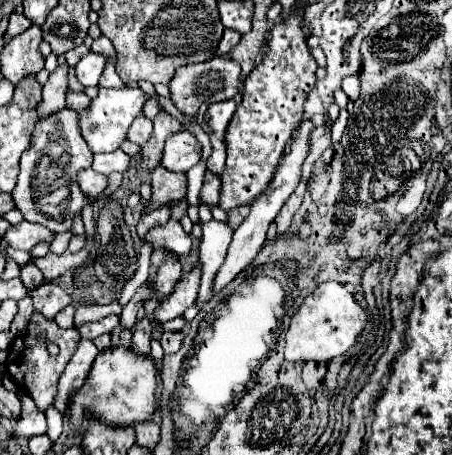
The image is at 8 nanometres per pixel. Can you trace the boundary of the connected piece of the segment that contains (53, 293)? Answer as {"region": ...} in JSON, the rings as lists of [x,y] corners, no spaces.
{"region":[[[47,282],[47,308],[39,314],[53,320],[69,304],[71,304],[71,298],[65,294],[65,290],[61,290],[55,282]]]}

